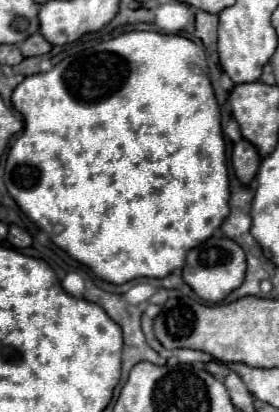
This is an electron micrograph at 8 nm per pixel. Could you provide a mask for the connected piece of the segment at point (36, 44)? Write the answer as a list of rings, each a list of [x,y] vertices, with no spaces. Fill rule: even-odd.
[[[35,33],[35,35],[31,35],[27,41],[23,41],[21,45],[19,45],[19,49],[21,49],[21,53],[25,55],[25,57],[37,57],[37,55],[45,55],[45,53],[49,53],[51,51],[51,43],[41,35],[41,33]]]

